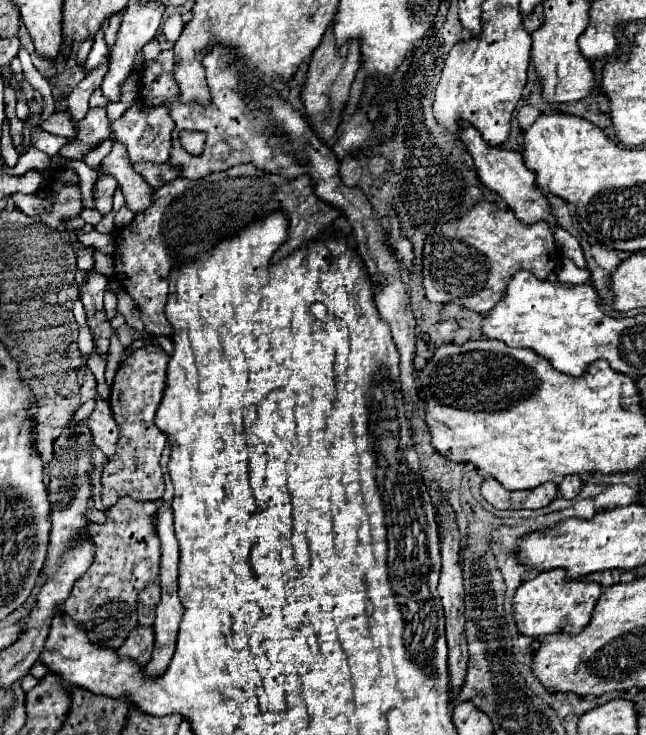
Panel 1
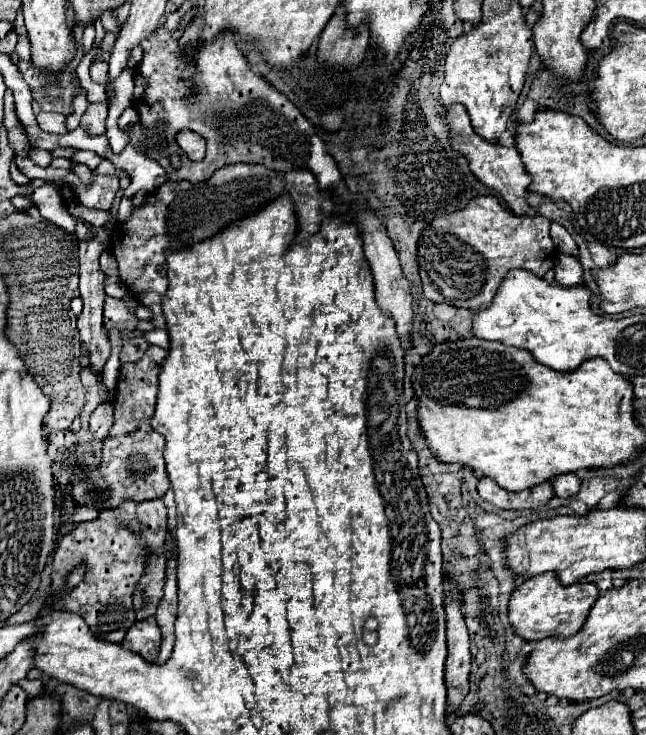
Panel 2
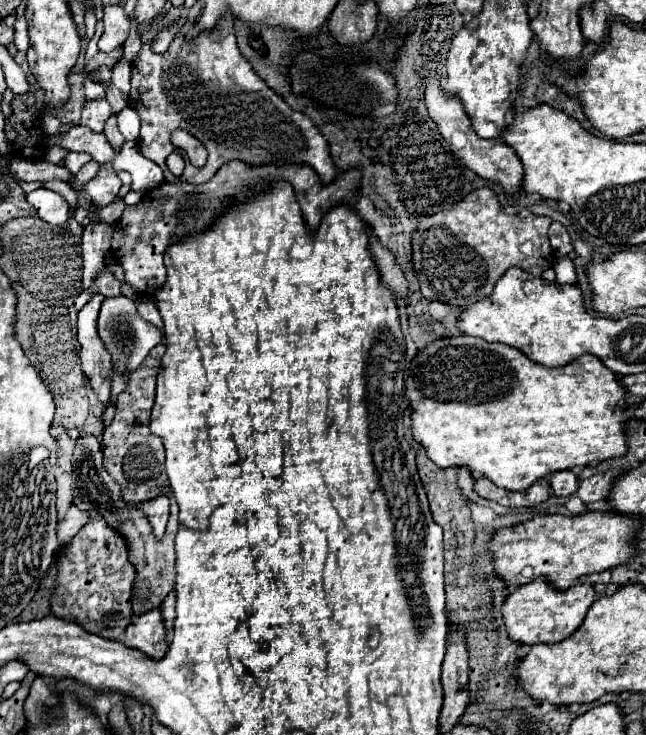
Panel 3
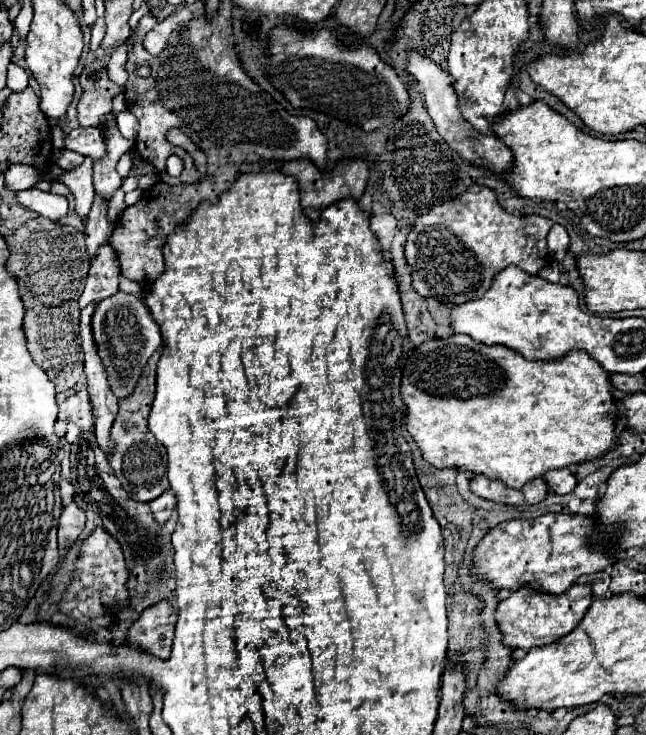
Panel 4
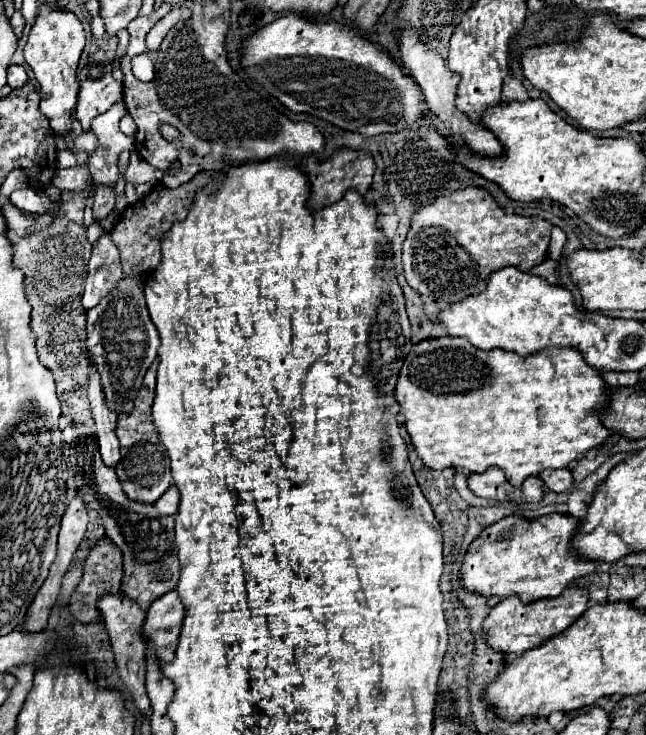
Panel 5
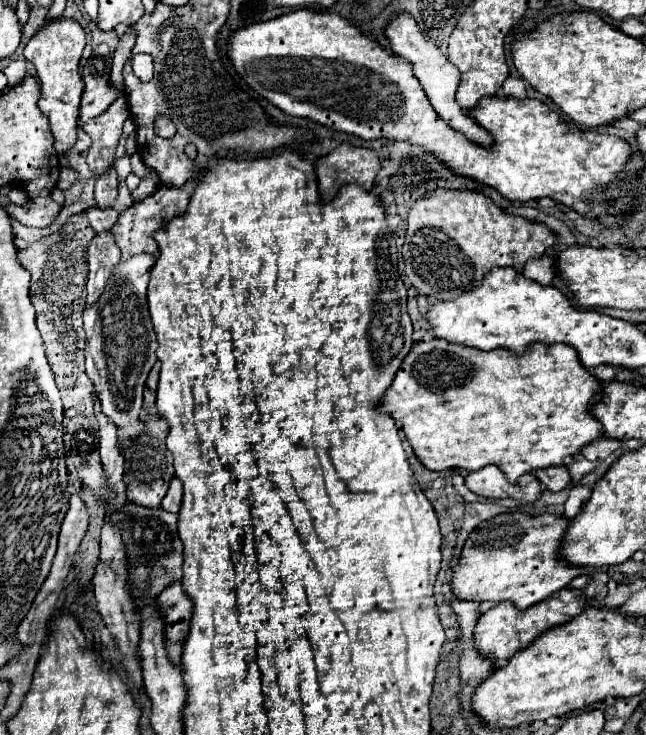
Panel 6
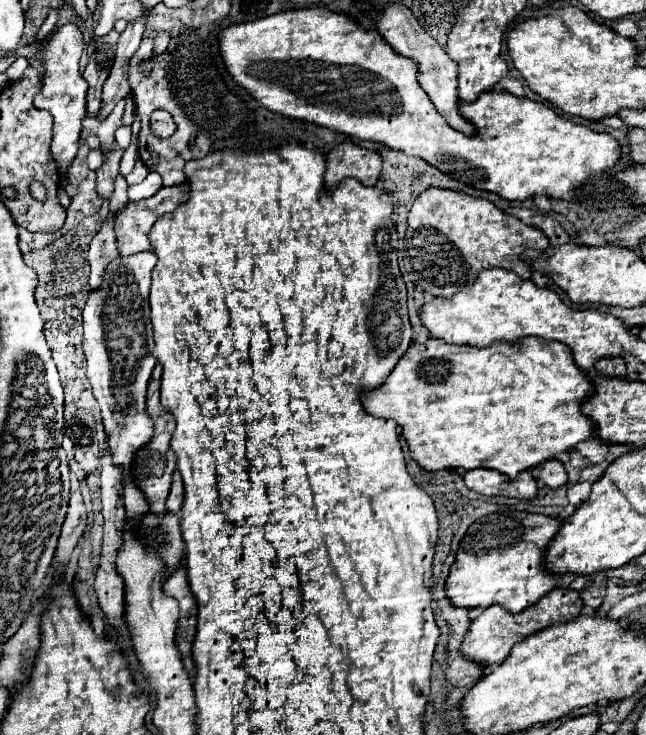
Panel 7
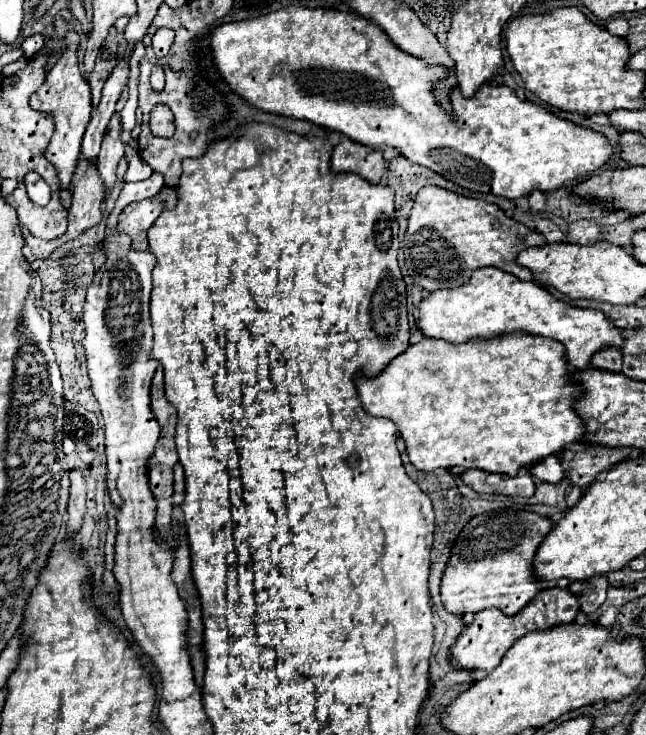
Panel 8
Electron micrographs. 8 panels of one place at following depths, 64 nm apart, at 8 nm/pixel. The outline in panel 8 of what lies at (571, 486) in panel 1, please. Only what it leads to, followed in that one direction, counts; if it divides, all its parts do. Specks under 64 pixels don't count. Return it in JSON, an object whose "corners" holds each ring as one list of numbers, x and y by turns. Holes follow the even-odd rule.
{"corners":[[552,454,552,456,546,456,544,460,536,462,530,466,530,474,542,482,550,482,550,484,558,484,562,482,564,478,564,468,562,468,562,462]]}

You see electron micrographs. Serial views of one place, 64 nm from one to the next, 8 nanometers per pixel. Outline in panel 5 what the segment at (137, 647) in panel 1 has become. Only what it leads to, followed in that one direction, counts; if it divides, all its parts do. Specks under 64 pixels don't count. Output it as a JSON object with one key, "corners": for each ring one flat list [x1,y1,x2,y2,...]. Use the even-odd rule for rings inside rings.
{"corners":[[176,590,160,596,150,608,142,626,144,640,152,640,162,662,172,662,184,622,184,604]]}

